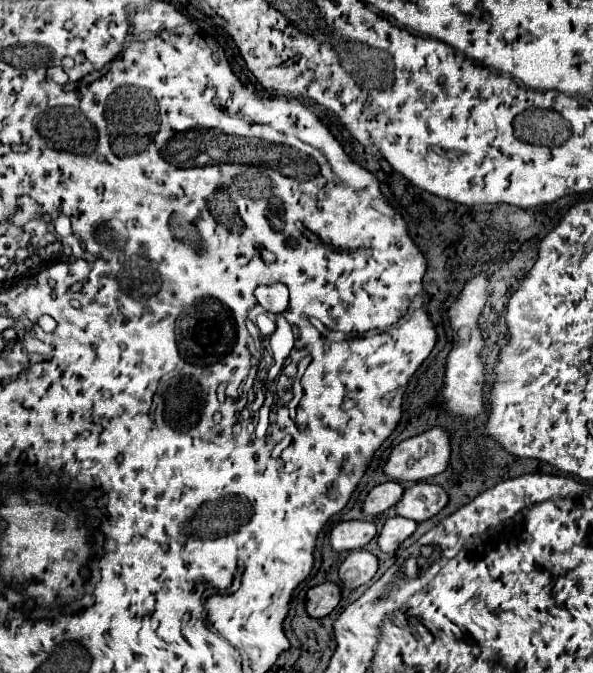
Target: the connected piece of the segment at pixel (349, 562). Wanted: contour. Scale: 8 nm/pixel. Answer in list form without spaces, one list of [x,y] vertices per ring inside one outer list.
[[[366,549],[360,551],[352,551],[346,561],[340,565],[340,579],[346,587],[360,587],[364,583],[368,583],[374,573],[378,569],[378,557],[372,555]]]

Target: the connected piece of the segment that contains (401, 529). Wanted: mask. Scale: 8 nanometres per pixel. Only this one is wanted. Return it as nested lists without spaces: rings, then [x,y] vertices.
[[[404,517],[386,519],[382,533],[378,535],[380,549],[386,553],[394,553],[416,531],[416,527],[418,527],[418,523],[412,519],[404,519]]]

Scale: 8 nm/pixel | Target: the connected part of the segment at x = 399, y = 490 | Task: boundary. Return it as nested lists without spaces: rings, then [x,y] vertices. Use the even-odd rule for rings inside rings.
[[[386,481],[382,485],[376,485],[364,501],[364,513],[368,513],[368,515],[384,513],[386,509],[394,507],[402,499],[404,491],[406,491],[406,487],[396,481]]]

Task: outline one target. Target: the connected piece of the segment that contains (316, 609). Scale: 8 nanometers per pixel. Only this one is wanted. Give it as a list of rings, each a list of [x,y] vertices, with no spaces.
[[[322,583],[308,591],[306,611],[310,617],[326,617],[330,615],[342,599],[342,589],[336,583]]]

